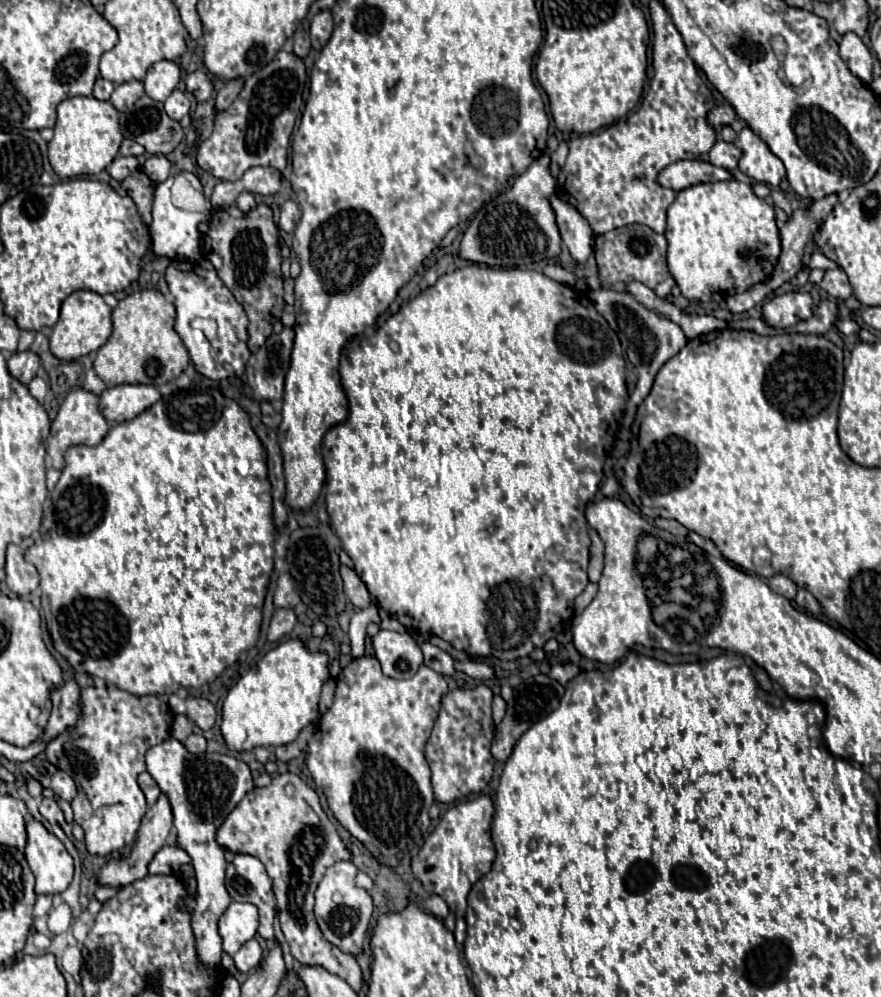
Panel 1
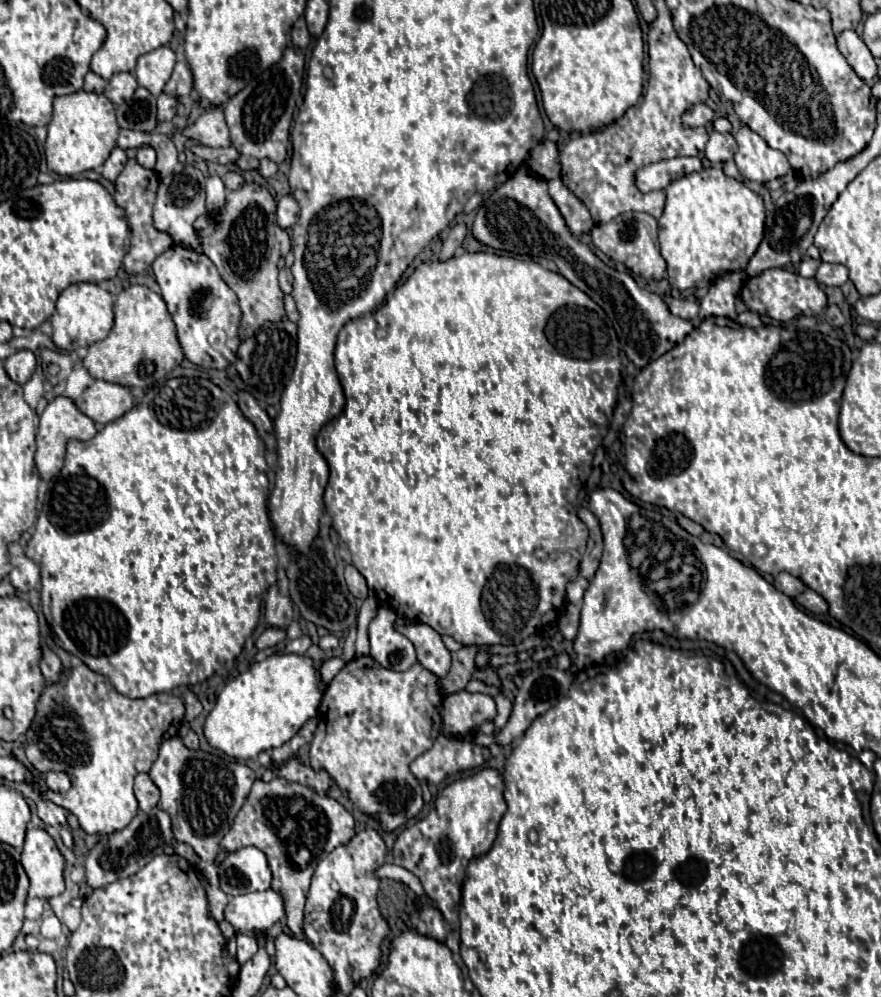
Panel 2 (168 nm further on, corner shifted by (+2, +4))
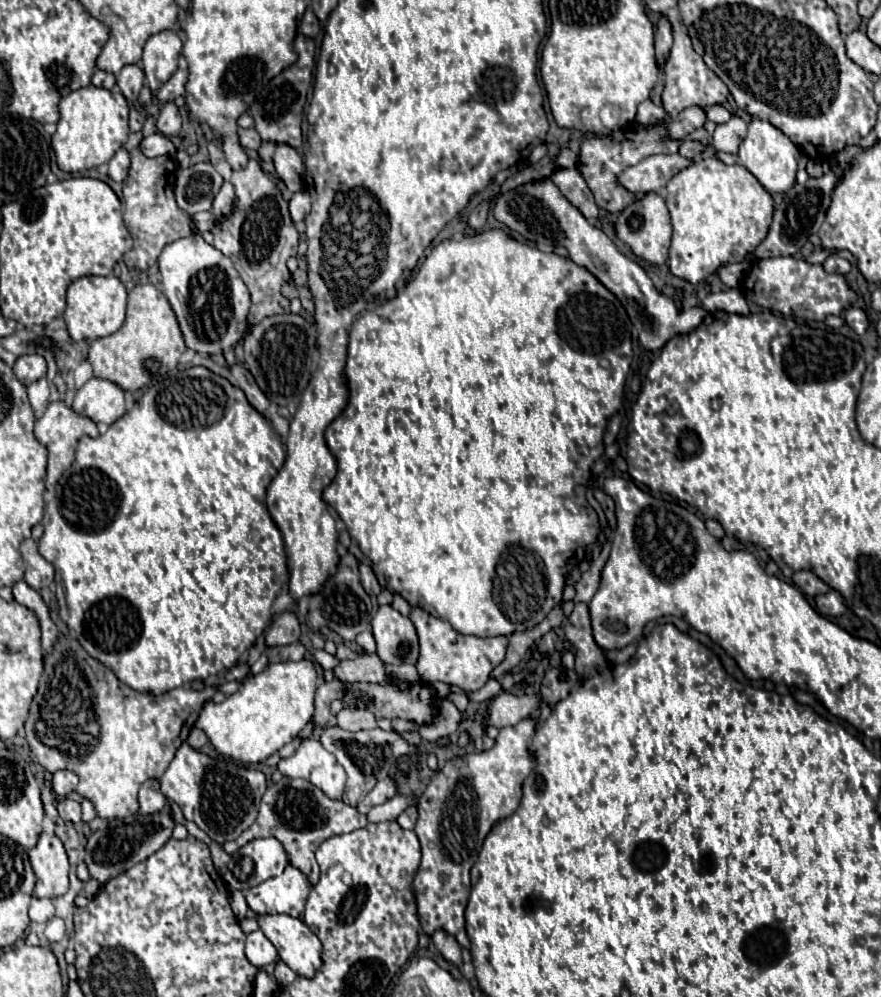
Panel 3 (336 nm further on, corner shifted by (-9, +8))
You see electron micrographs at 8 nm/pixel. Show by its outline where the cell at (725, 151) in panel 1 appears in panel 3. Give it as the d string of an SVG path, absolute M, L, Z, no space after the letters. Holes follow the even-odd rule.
M733 115L727 123L717 125L717 129L713 133L713 147L717 151L737 153L745 135L747 135L747 123L741 117Z

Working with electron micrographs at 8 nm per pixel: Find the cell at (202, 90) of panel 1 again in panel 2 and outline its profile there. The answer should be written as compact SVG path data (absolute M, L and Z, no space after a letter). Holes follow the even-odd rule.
M178 61L174 67L172 77L168 79L164 93L172 95L172 97L182 97L182 95L190 95L192 93L192 75L188 73L188 65L184 65L184 61Z

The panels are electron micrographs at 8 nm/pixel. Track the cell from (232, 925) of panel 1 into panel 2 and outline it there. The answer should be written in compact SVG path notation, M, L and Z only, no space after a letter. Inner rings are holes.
M256 891L232 897L226 905L226 919L238 933L270 929L284 917L284 899L280 891Z

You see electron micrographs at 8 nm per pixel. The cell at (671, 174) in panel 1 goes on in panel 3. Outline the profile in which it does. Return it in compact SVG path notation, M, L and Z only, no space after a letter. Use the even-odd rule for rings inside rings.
M675 153L675 155L651 155L651 157L645 157L643 161L639 161L637 165L627 167L619 175L619 183L637 195L663 193L667 181L691 163L693 163L691 159L681 157L679 153Z

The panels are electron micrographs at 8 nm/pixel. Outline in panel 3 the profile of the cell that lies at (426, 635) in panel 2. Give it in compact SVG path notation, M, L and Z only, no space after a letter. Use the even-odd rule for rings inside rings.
M413 607L413 613L409 617L417 629L419 643L421 643L421 655L417 661L417 671L425 683L435 683L443 681L449 685L457 685L467 691L477 691L485 685L489 679L491 671L503 661L505 657L505 647L507 647L507 637L473 637L473 635L463 635L455 631L449 621L437 619L429 615L427 611Z

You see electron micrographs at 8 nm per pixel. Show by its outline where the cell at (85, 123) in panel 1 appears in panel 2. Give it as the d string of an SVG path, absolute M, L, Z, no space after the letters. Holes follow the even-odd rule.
M76 91L72 95L62 95L54 99L54 117L48 125L48 137L44 143L44 153L48 161L48 169L62 175L72 177L88 169L100 167L110 151L116 147L118 139L118 123L112 101L106 95Z

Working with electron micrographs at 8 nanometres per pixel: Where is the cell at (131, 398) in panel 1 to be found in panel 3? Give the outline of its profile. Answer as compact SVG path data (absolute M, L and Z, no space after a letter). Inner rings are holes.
M93 377L83 387L77 389L71 407L79 415L85 415L95 423L111 425L127 411L125 391L113 381Z

